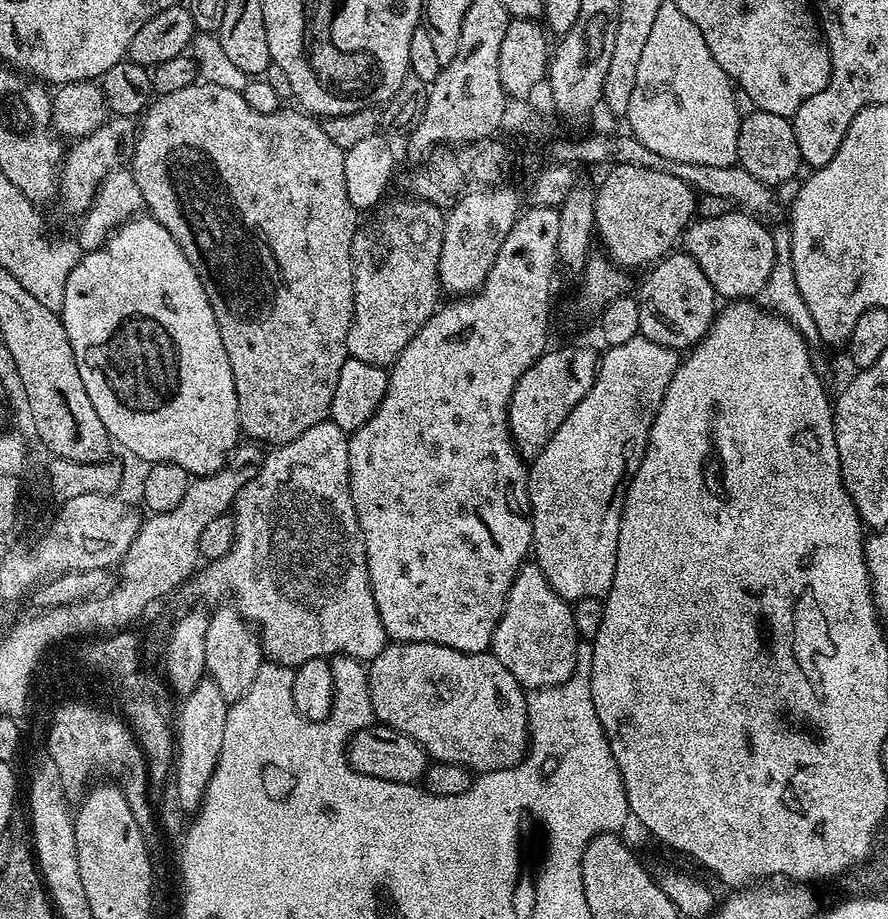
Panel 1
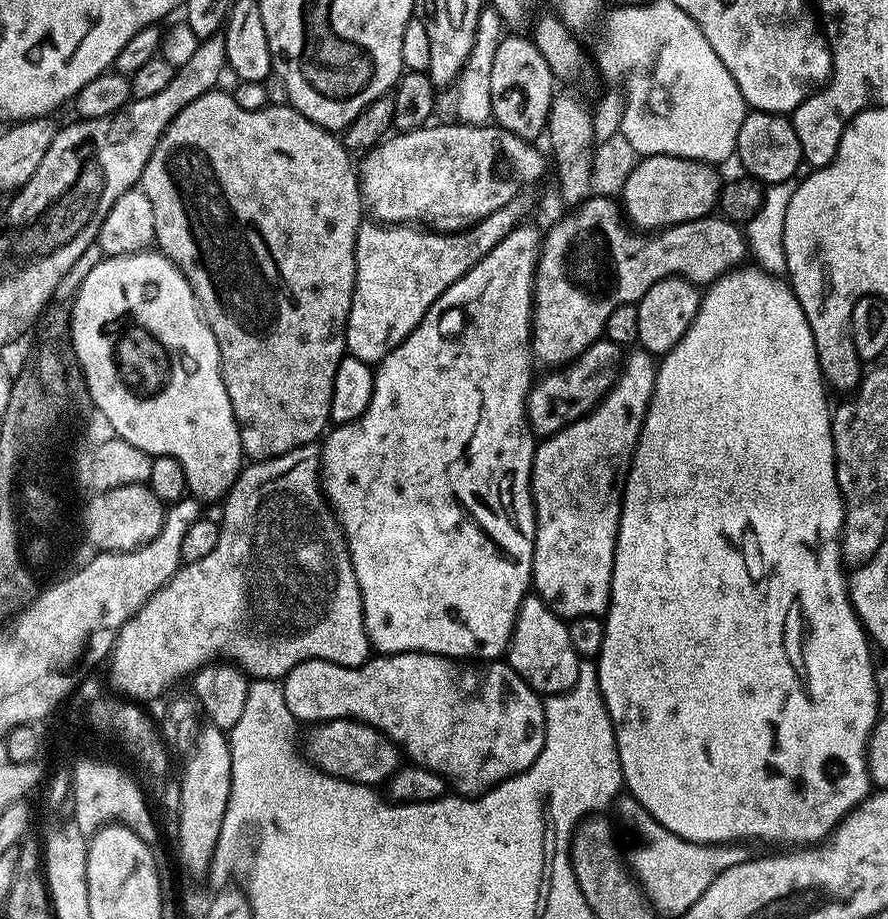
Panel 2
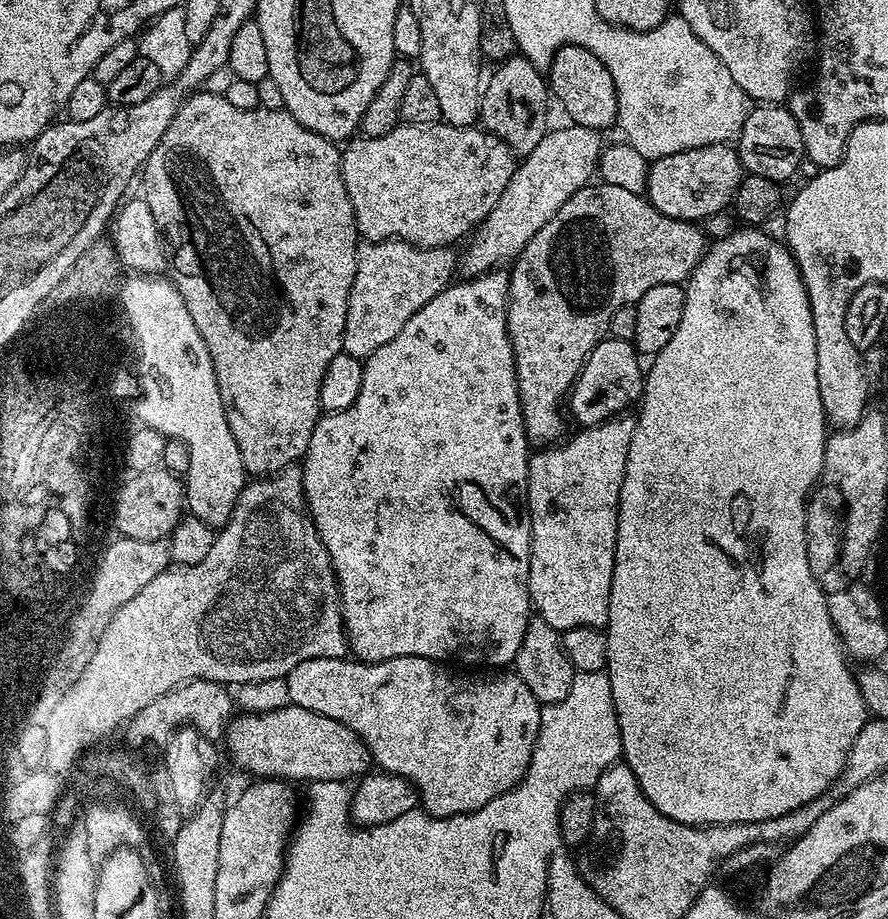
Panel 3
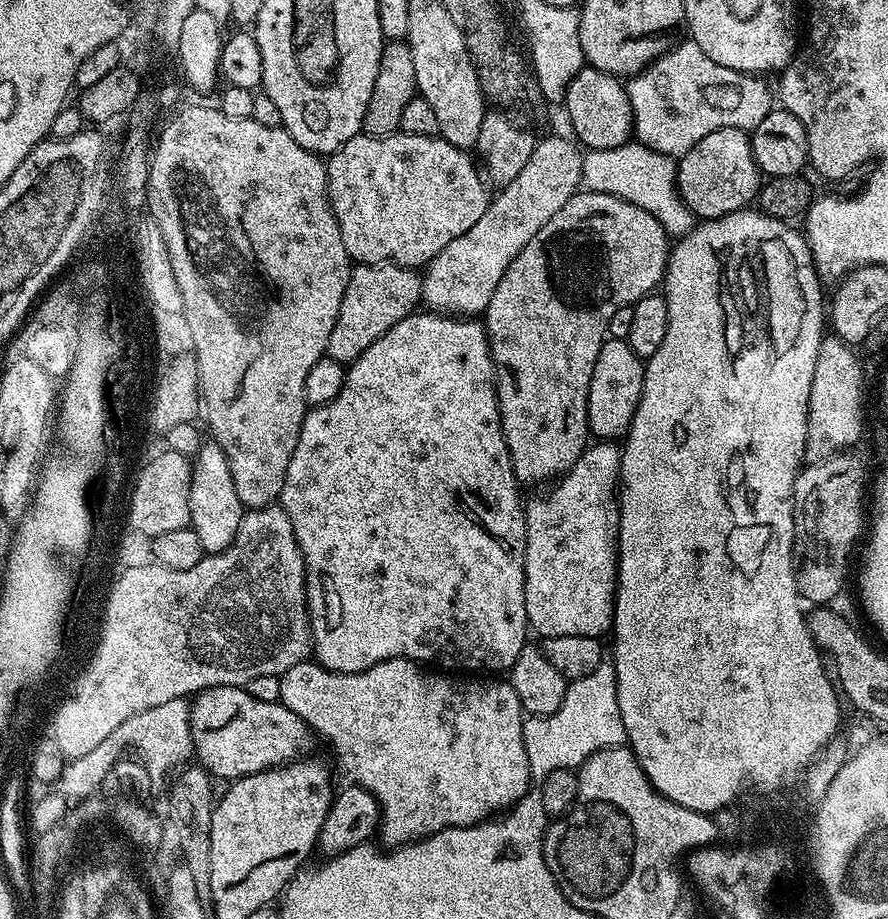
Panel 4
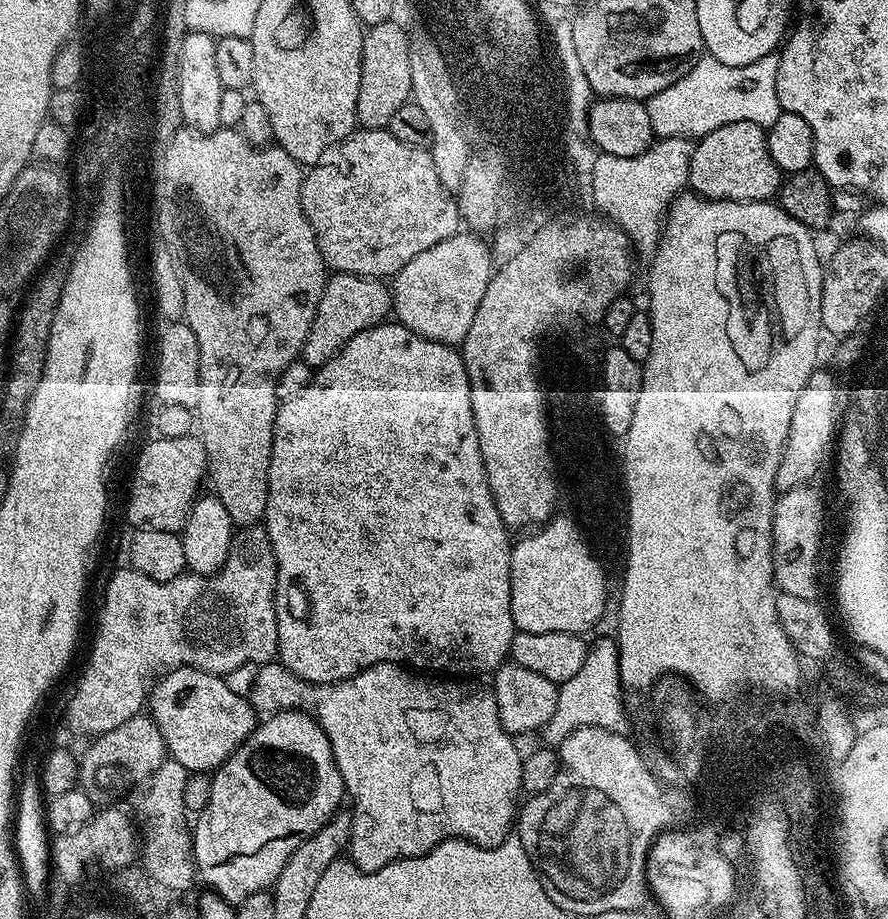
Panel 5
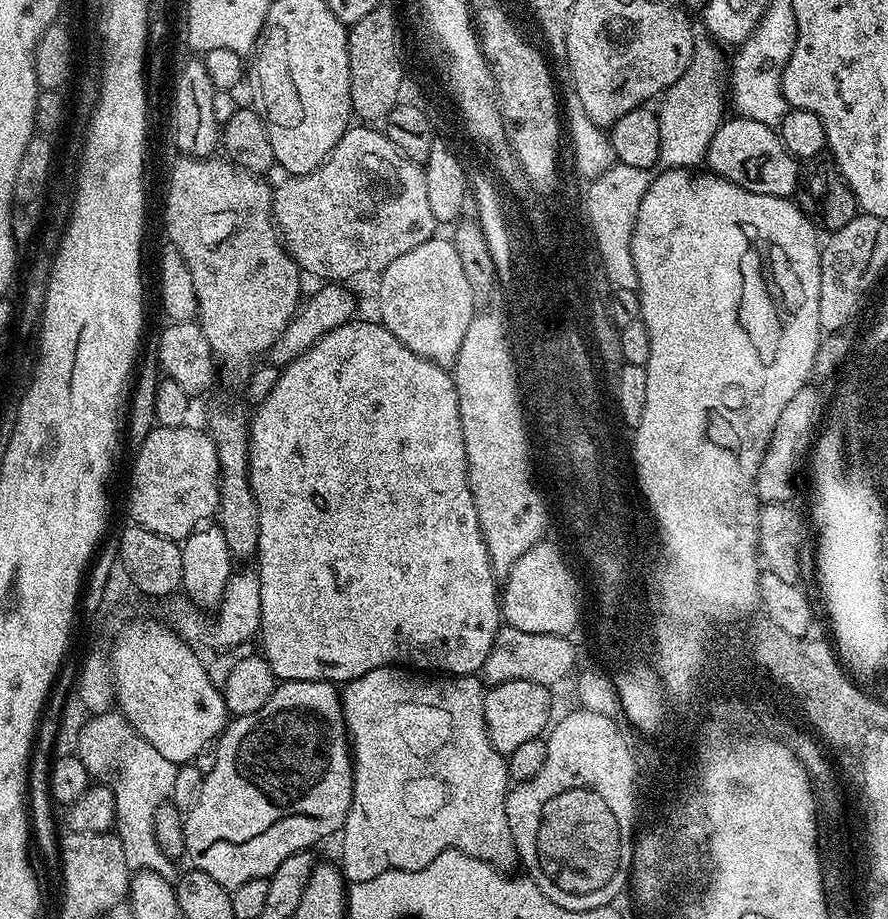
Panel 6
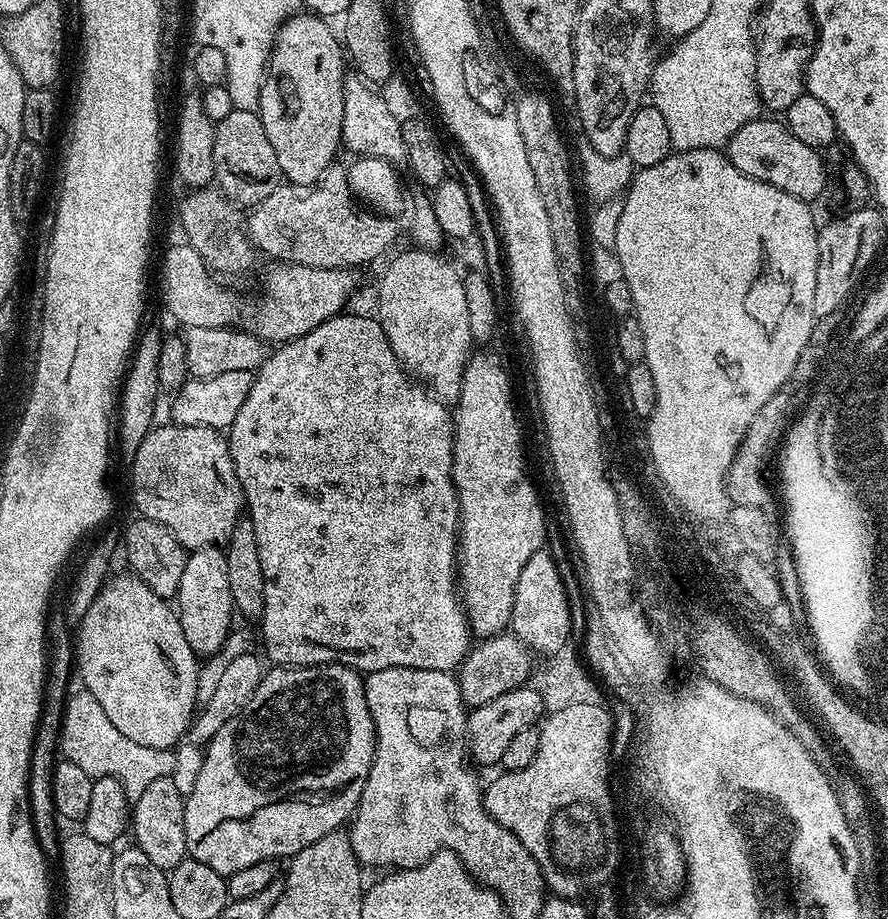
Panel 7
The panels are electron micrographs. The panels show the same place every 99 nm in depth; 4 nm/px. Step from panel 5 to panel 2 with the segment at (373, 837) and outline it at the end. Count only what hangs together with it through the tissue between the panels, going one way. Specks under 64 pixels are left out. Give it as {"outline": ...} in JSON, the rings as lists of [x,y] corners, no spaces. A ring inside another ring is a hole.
{"outline":[[[429,652],[380,654],[375,658],[369,658],[361,668],[347,668],[325,660],[307,660],[298,666],[294,666],[294,670],[290,670],[283,676],[282,695],[286,698],[286,706],[290,710],[290,714],[295,716],[297,721],[323,722],[351,718],[359,720],[362,724],[368,724],[372,728],[377,728],[382,734],[386,734],[395,742],[396,747],[411,763],[421,764],[424,768],[434,770],[440,776],[443,776],[459,795],[469,798],[478,796],[482,792],[488,792],[495,784],[501,784],[503,780],[508,780],[510,777],[527,770],[536,761],[544,745],[546,722],[544,721],[544,700],[541,693],[535,692],[506,662],[465,662],[463,660],[451,660],[449,656],[439,656]]]}

